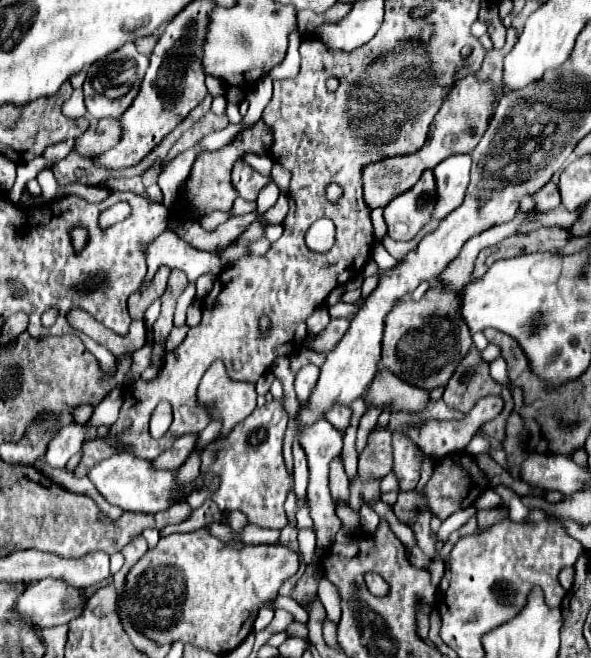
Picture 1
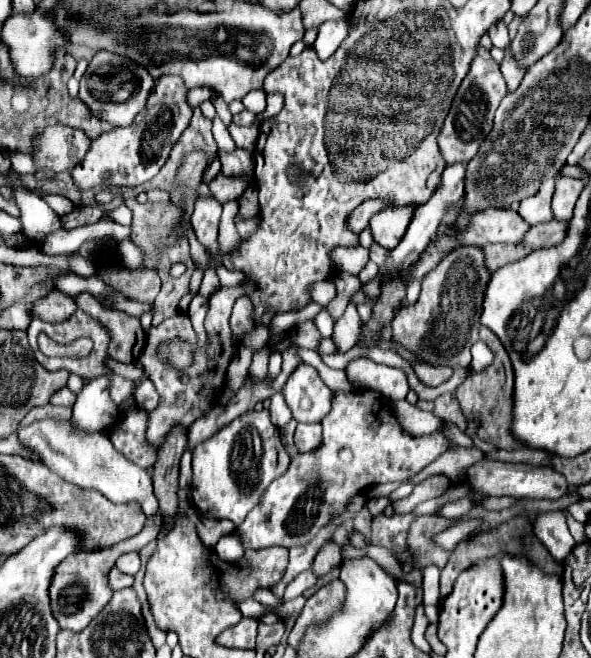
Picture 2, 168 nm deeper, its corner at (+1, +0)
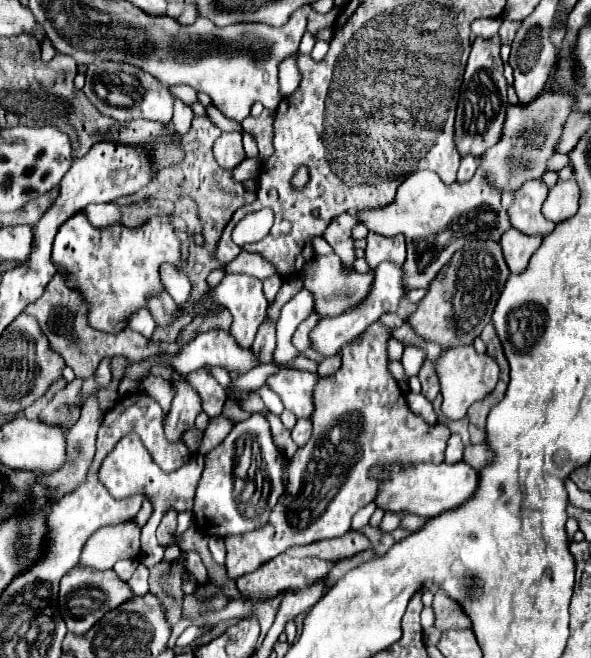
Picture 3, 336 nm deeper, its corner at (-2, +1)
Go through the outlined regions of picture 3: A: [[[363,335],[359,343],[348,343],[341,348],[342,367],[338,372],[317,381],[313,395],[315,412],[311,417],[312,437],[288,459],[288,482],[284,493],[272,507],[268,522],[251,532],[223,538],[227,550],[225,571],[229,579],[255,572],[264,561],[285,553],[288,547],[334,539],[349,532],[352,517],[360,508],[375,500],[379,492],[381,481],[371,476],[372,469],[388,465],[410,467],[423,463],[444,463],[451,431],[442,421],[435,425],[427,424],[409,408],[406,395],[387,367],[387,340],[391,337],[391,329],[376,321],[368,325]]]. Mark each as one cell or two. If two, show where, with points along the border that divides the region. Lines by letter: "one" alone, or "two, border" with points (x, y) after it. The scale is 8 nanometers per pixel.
A: one

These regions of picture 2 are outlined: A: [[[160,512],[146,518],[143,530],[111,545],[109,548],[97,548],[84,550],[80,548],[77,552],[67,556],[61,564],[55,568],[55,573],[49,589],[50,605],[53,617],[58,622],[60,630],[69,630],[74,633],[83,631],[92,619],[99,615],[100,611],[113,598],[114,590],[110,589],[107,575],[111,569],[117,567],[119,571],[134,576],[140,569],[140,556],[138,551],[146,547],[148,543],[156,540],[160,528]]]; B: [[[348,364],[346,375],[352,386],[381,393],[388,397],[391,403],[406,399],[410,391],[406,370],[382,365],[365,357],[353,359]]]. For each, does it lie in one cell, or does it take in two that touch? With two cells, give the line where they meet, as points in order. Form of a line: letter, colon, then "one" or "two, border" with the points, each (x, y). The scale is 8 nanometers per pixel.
A: two, border (137, 552), (131, 550), (123, 553), (114, 562), (114, 566)
B: one

